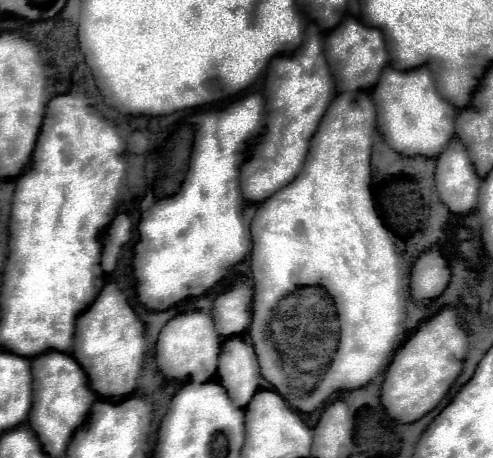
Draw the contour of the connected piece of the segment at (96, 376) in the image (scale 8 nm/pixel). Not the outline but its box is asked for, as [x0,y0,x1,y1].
[72,282,146,402]

